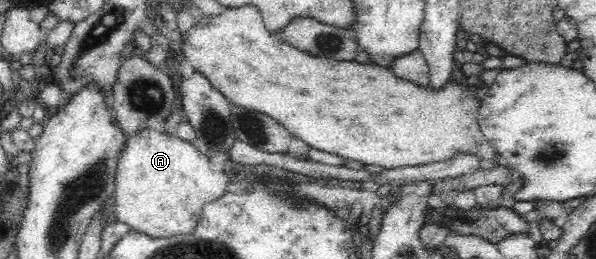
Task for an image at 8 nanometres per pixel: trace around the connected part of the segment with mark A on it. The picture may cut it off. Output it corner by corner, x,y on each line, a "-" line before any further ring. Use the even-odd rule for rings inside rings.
143,129
127,136
127,144
117,162
117,180
113,203
116,221
129,225
131,231
145,233
150,237
185,236
195,232
201,212
207,203
228,193
230,179
225,172
212,169
209,157
199,152
190,141
176,135

